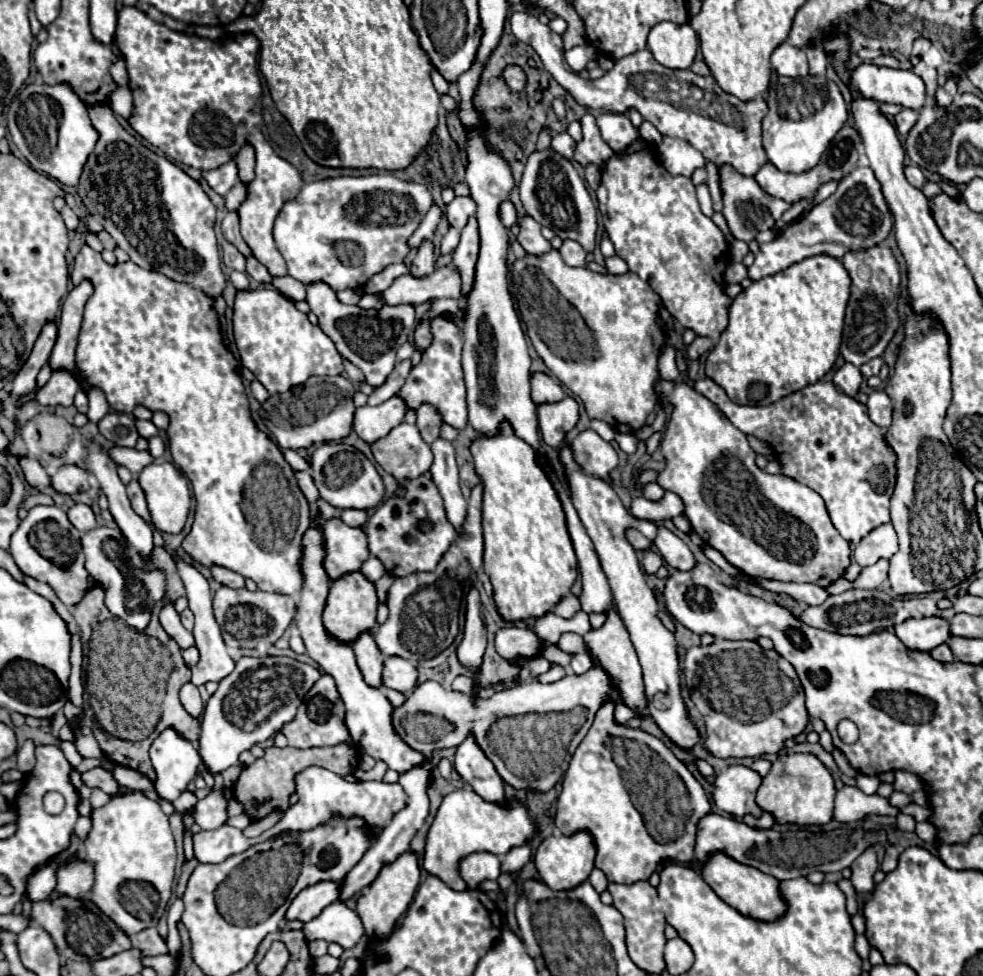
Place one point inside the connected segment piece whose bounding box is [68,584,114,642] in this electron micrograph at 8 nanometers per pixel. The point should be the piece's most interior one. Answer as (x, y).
(90, 610)

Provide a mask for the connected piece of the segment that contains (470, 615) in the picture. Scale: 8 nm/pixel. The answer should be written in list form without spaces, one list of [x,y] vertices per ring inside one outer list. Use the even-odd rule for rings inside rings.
[[[472,588],[468,592],[468,610],[466,610],[466,622],[464,622],[464,638],[458,646],[458,662],[472,672],[474,686],[478,688],[480,684],[476,682],[476,676],[482,670],[482,656],[486,650],[486,626],[482,620],[482,604],[478,590]]]

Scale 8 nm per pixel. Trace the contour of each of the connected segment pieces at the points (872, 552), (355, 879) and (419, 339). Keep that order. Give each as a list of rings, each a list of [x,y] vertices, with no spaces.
[[[882,524],[880,528],[872,530],[864,536],[858,546],[854,548],[854,560],[860,566],[876,564],[880,558],[892,558],[898,552],[898,540],[892,524]]]
[[[426,756],[422,764],[414,766],[412,770],[400,774],[400,784],[408,796],[406,806],[390,820],[390,824],[378,834],[376,844],[372,844],[372,848],[368,848],[368,852],[362,856],[362,860],[352,868],[352,872],[346,874],[344,878],[344,892],[340,894],[340,900],[348,900],[354,894],[360,894],[368,884],[372,884],[372,880],[378,876],[380,868],[384,864],[388,864],[388,860],[396,860],[396,856],[400,856],[400,852],[406,852],[410,848],[410,840],[414,838],[414,834],[418,832],[418,828],[424,824],[428,810],[430,810],[430,800],[428,800],[428,776],[432,772],[432,758]]]
[[[420,322],[416,328],[416,336],[414,336],[414,344],[420,350],[426,350],[432,342],[432,334],[430,334],[430,322]]]

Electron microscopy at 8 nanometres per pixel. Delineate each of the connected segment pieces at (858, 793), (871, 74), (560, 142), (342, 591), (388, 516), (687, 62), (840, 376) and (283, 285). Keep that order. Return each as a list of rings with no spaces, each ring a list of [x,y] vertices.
[[[844,786],[836,792],[834,802],[834,818],[838,822],[854,822],[864,818],[866,814],[898,814],[898,808],[892,808],[886,798],[872,794],[866,796],[860,788]]]
[[[860,64],[850,72],[848,90],[854,96],[898,104],[918,110],[926,102],[926,90],[920,76],[910,70],[894,70],[874,64]]]
[[[560,132],[558,136],[552,138],[550,150],[558,152],[558,154],[562,154],[566,160],[570,160],[572,154],[574,154],[574,146],[576,146],[576,142],[570,138],[570,134],[568,134],[568,132]]]
[[[348,572],[336,578],[330,586],[324,608],[324,624],[328,624],[328,632],[332,632],[332,636],[340,636],[340,640],[352,642],[360,632],[366,632],[376,624],[376,608],[378,596],[374,584],[362,572]]]
[[[418,476],[412,480],[402,480],[400,486],[404,494],[392,494],[382,500],[376,512],[368,518],[364,532],[368,536],[368,546],[372,556],[376,556],[392,576],[408,576],[412,572],[428,572],[436,568],[440,556],[448,550],[448,544],[456,540],[456,528],[446,518],[446,508],[442,496],[428,476]]]
[[[658,22],[648,34],[648,50],[654,54],[658,64],[672,70],[684,70],[684,68],[690,68],[694,62],[694,56],[698,50],[698,36],[690,24],[678,26],[674,22]]]
[[[846,362],[842,368],[836,370],[832,382],[846,396],[856,396],[856,392],[860,390],[860,384],[862,384],[862,374],[854,364]]]
[[[278,276],[272,280],[272,286],[278,288],[290,300],[296,300],[296,302],[304,300],[304,284],[298,280],[292,280],[292,276]]]

